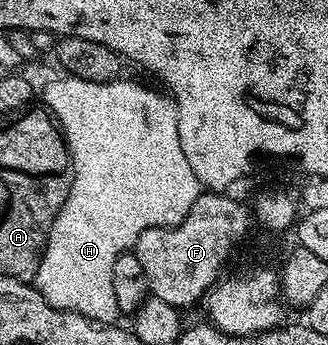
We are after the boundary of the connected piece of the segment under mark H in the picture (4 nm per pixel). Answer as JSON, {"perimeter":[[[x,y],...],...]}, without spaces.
{"perimeter":[[[59,75],[59,80],[50,80],[46,84],[46,89],[41,89],[40,100],[52,113],[57,125],[62,130],[62,135],[66,137],[66,146],[70,150],[70,162],[74,165],[74,181],[70,187],[68,198],[60,210],[60,214],[54,220],[54,225],[50,231],[50,237],[46,243],[46,253],[42,255],[40,270],[36,277],[36,287],[40,295],[48,301],[53,308],[63,308],[69,312],[75,312],[81,316],[88,317],[95,324],[113,324],[119,319],[120,313],[116,306],[116,293],[112,290],[112,262],[122,252],[133,249],[136,238],[144,234],[144,230],[149,228],[172,228],[179,224],[192,210],[192,202],[201,196],[204,189],[202,183],[192,174],[192,166],[188,166],[188,158],[184,158],[184,150],[180,150],[180,134],[178,133],[178,110],[169,95],[161,96],[158,92],[153,92],[150,88],[145,88],[142,84],[136,84],[127,78],[119,78],[112,82],[84,82],[84,78],[75,76]]]}

